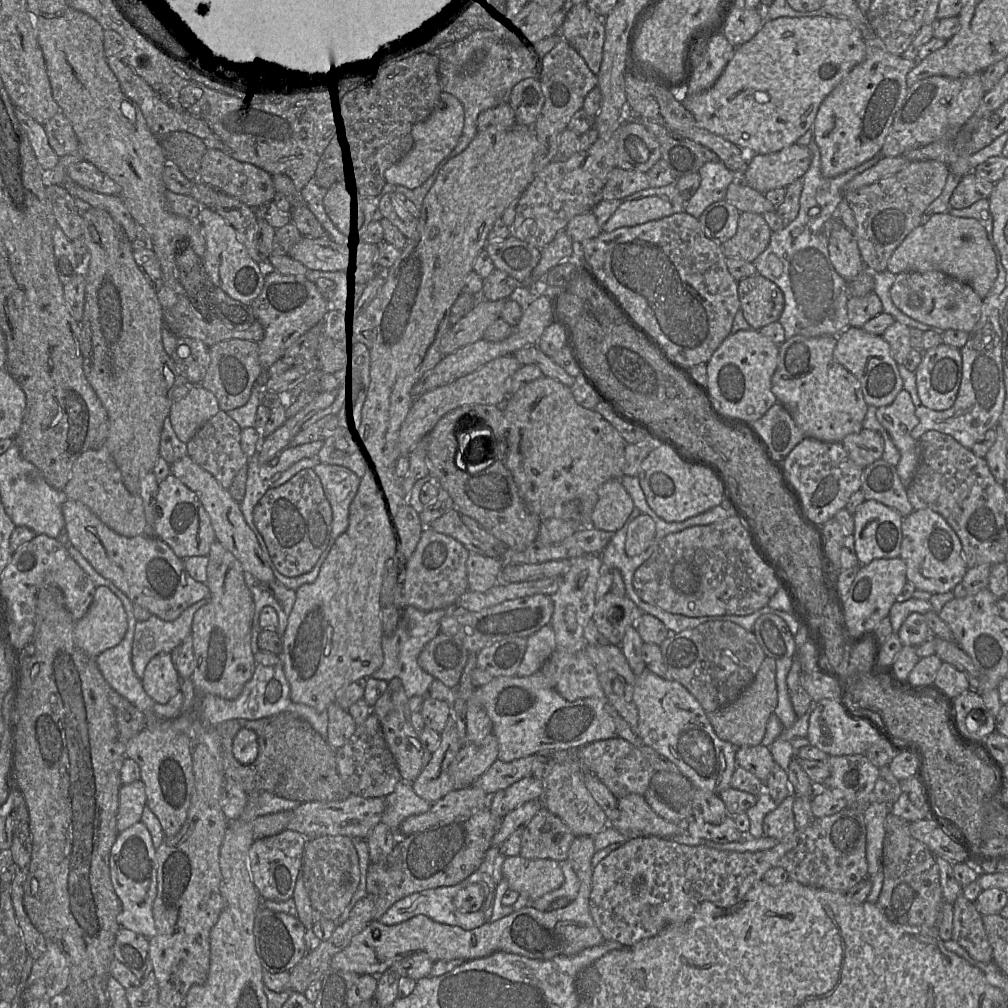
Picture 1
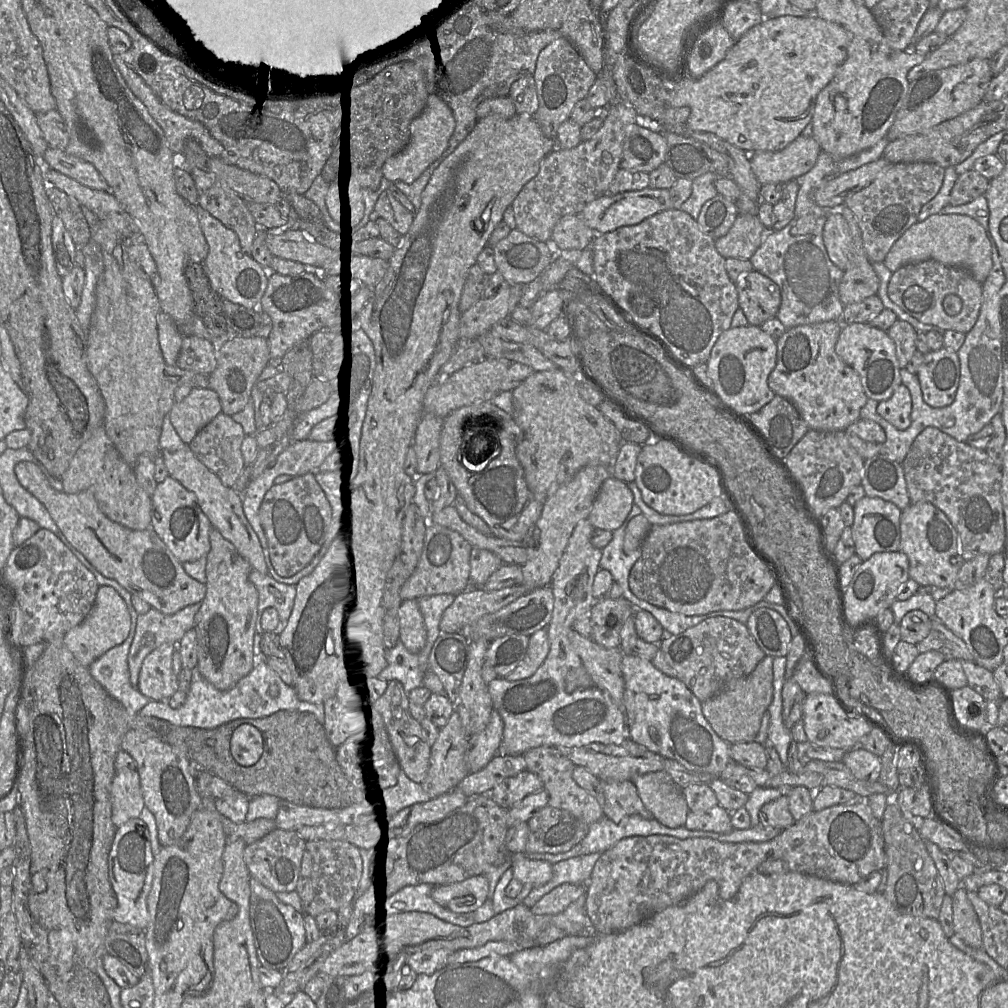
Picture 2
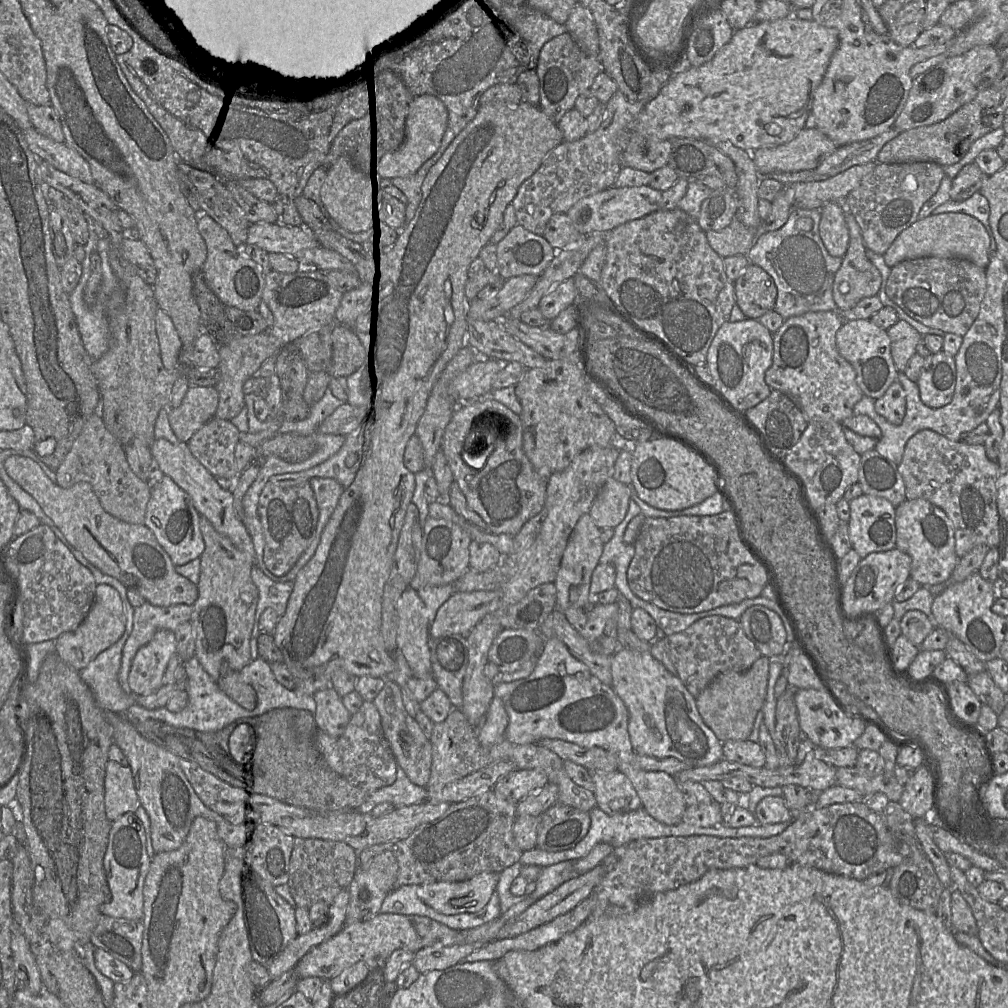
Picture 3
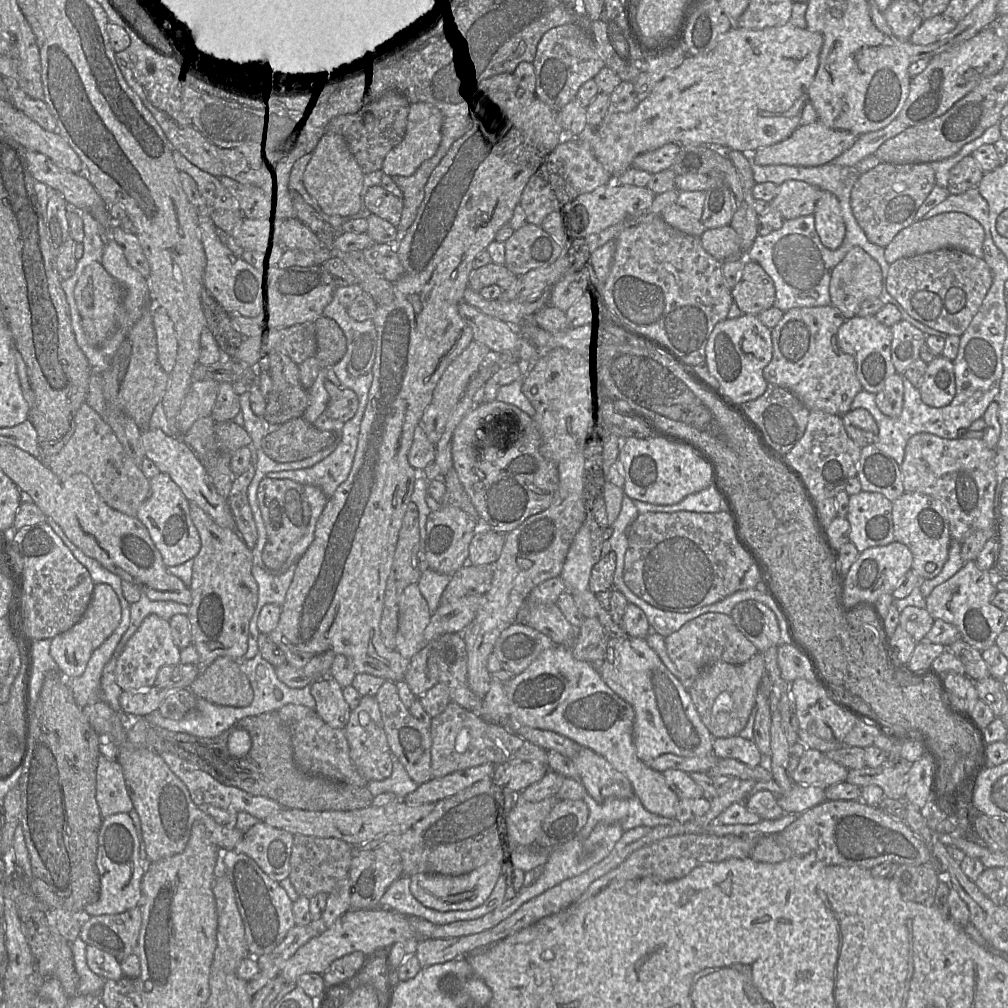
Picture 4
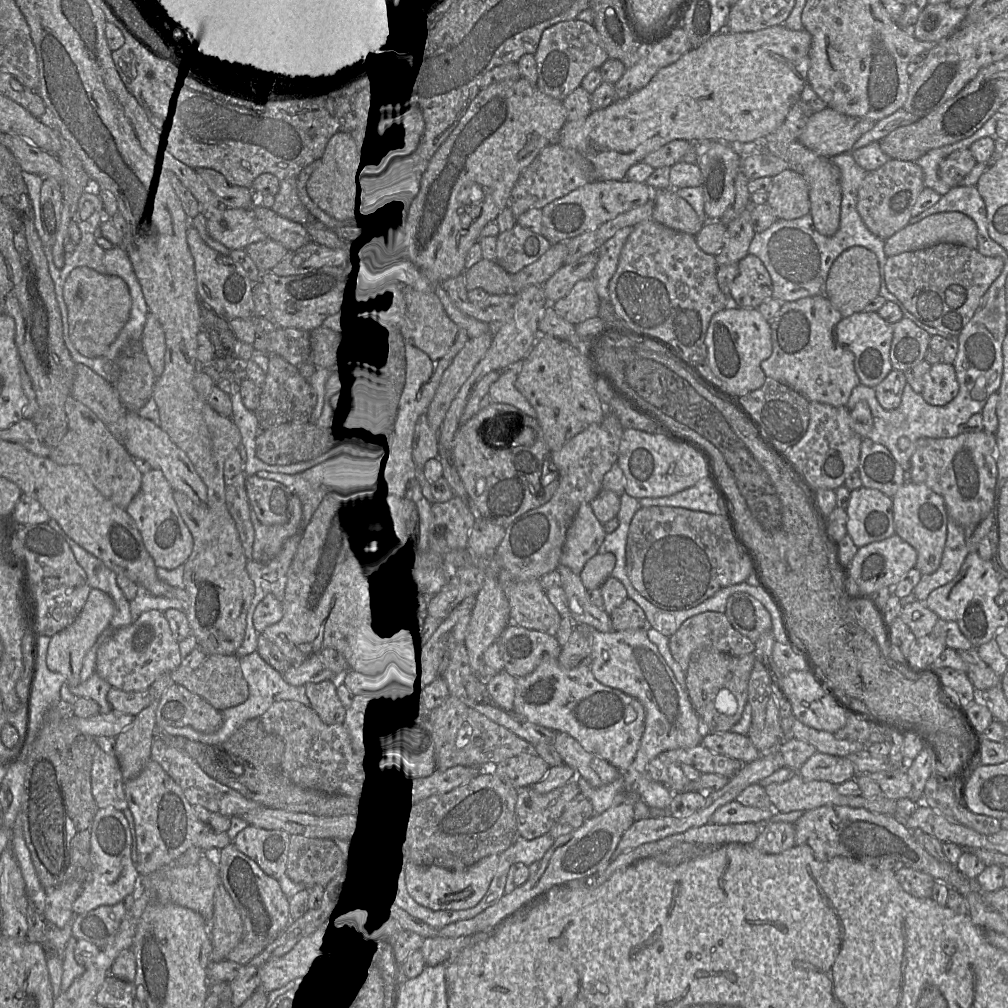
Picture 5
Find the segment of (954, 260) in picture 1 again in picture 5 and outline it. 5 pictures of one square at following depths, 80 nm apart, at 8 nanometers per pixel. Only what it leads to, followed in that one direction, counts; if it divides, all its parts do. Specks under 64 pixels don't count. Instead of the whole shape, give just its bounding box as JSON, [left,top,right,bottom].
[884,211,977,257]

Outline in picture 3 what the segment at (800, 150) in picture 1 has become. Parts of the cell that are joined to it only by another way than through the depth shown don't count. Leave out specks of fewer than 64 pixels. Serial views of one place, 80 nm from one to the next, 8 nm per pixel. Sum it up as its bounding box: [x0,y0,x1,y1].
[752,128,837,177]

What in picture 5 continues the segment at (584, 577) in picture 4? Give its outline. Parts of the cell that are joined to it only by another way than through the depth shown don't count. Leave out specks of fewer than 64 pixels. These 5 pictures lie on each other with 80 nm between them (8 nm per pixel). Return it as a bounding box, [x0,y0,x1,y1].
[560,503,606,575]

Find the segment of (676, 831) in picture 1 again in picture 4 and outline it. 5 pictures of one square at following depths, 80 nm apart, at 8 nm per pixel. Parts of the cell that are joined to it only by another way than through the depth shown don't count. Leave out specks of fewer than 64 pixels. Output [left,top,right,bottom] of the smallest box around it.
[571,747,634,803]

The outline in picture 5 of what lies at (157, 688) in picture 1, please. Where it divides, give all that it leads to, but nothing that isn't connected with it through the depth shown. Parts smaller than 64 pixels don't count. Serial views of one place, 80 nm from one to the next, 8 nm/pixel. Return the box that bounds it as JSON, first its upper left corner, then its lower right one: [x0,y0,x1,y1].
[95,610,181,692]

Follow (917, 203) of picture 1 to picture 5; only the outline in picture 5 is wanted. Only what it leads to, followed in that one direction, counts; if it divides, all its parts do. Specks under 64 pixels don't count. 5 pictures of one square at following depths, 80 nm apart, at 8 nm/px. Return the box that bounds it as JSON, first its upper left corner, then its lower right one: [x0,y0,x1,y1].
[857,159,924,240]

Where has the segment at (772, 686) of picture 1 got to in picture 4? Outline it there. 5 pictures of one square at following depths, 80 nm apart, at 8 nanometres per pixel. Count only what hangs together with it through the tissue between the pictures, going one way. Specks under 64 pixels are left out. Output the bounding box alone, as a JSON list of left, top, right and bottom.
[687,653,764,738]

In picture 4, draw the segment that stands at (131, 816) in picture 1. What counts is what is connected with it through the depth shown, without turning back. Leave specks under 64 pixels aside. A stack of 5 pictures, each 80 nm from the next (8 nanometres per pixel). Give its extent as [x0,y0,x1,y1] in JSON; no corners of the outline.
[95,754,133,818]

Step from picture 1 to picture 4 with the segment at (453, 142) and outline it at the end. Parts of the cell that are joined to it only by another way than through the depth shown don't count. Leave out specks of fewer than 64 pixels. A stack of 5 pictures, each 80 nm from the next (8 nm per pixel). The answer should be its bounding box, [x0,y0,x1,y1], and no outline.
[382,103,443,176]

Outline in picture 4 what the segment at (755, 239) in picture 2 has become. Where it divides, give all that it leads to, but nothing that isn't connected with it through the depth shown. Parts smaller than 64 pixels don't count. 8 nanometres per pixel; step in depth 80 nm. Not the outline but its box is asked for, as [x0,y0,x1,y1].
[700,225,741,261]

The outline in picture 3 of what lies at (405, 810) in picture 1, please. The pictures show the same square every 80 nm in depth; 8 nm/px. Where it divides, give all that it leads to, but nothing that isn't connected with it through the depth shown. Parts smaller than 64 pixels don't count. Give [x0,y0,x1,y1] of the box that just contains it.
[368,766,427,808]

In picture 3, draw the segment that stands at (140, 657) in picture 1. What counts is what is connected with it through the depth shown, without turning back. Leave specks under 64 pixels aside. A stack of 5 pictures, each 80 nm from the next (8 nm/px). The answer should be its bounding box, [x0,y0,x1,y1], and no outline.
[118,602,193,693]

